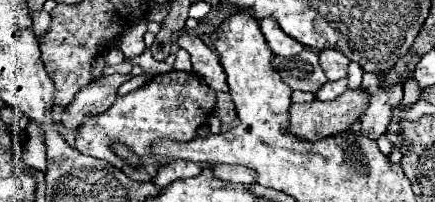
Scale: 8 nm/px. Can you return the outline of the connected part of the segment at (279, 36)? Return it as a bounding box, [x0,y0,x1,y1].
[259,18,303,56]

